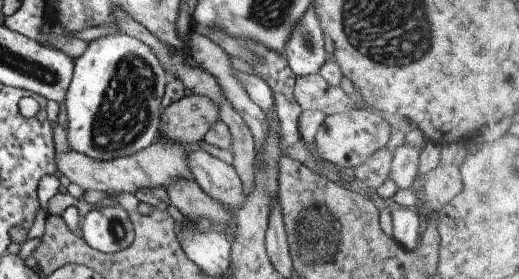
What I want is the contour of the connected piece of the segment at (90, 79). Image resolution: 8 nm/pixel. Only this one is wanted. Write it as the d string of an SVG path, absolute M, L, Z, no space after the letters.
M125 33L106 34L88 42L86 50L73 60L73 72L64 94L67 119L66 146L100 162L128 156L147 148L157 140L162 94L171 76L162 69L152 50Z

